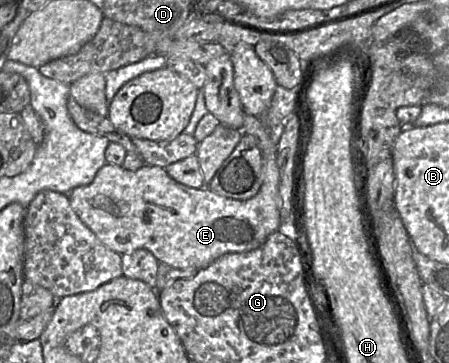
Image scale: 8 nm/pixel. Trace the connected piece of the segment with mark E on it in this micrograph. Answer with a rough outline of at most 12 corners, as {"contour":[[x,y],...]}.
{"contour":[[276,153],[248,200],[107,162],[71,208],[111,250],[204,269],[281,224]]}

